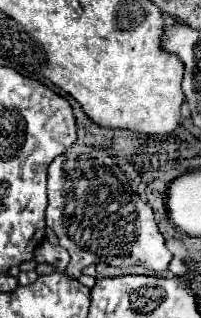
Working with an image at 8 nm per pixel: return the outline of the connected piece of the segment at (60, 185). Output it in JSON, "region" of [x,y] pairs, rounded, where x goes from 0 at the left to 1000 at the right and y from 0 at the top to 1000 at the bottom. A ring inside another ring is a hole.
{"region":[[[433,456],[343,462],[244,519],[244,645],[234,714],[274,726],[294,764],[343,789],[353,827],[333,865],[383,877],[403,846],[453,827],[572,840],[711,833],[781,858],[821,852],[851,796],[761,689],[761,657],[652,601],[622,544],[522,481]]]}

